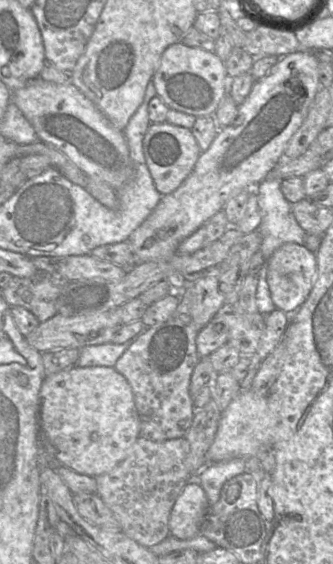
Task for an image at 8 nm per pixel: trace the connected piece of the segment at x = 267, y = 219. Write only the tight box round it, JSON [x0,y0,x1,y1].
[255,178,306,261]

